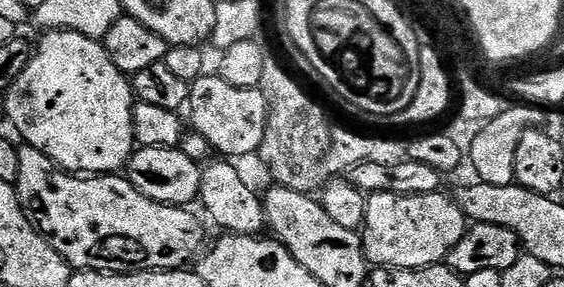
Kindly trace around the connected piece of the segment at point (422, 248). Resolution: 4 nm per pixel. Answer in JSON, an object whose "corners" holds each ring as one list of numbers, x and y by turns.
{"corners":[[446,193,421,196,374,194,367,199,361,227,363,254,372,267,389,266,392,270,420,270,440,265,447,253,467,231,467,219,459,203]]}

